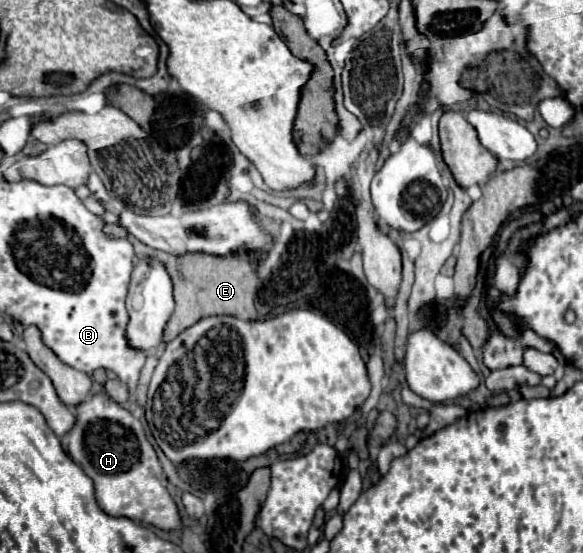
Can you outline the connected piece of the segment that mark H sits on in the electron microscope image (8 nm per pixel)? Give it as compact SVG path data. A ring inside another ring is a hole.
M98 392L76 406L76 424L60 440L64 452L92 478L96 502L108 516L126 516L162 530L180 528L178 508L164 486L160 460L146 440L142 424L106 392Z

